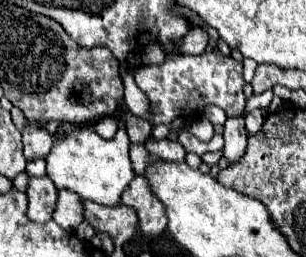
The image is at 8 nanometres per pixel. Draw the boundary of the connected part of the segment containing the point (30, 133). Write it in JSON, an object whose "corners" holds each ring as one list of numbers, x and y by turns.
{"corners":[[30,123,30,127,22,131,22,143,24,143,24,157,28,161,46,159,46,155,52,149,52,135,40,129,40,125]]}

